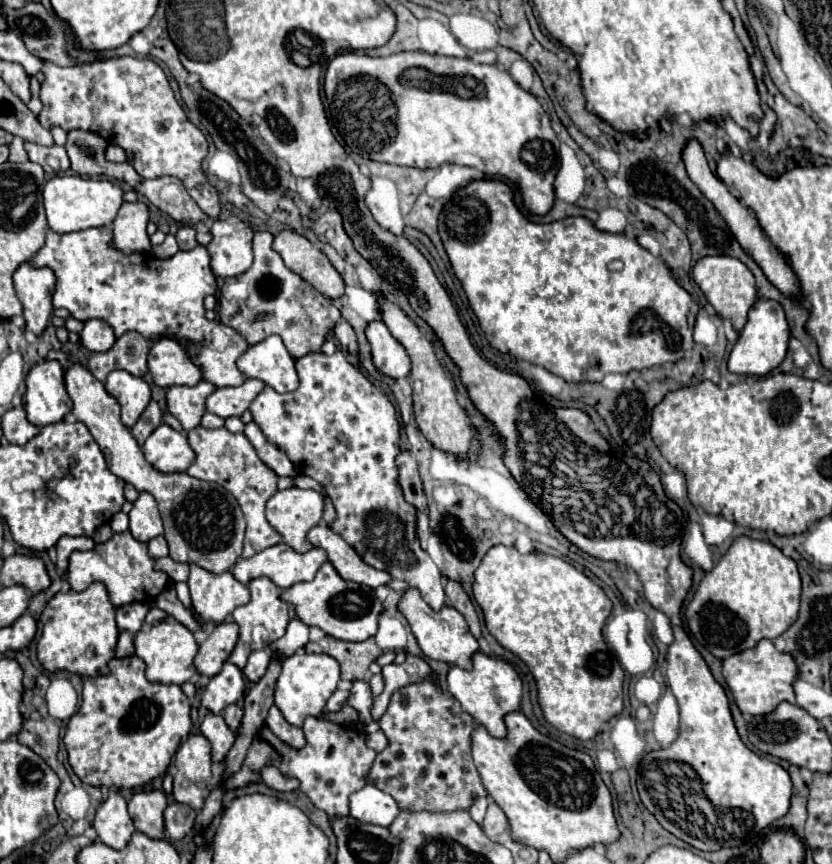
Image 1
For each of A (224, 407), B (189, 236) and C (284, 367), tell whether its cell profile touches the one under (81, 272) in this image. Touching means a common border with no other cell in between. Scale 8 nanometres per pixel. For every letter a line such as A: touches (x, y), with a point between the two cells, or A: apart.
A: touches (232, 385)
B: touches (188, 249)
C: touches (237, 364)

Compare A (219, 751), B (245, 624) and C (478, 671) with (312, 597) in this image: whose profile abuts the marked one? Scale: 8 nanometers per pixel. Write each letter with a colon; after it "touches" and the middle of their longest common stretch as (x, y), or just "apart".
A: apart
B: touches (283, 599)
C: apart

